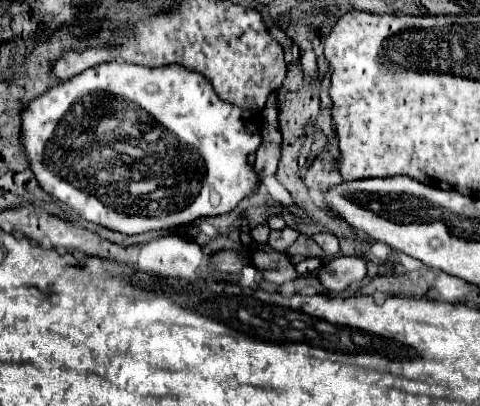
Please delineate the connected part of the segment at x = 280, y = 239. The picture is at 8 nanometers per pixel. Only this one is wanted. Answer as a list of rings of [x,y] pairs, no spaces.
[[[285,227],[283,231],[271,231],[269,235],[269,245],[275,249],[275,251],[285,251],[289,245],[293,245],[297,241],[297,237],[301,235],[301,231],[297,229],[291,229],[291,227]]]

